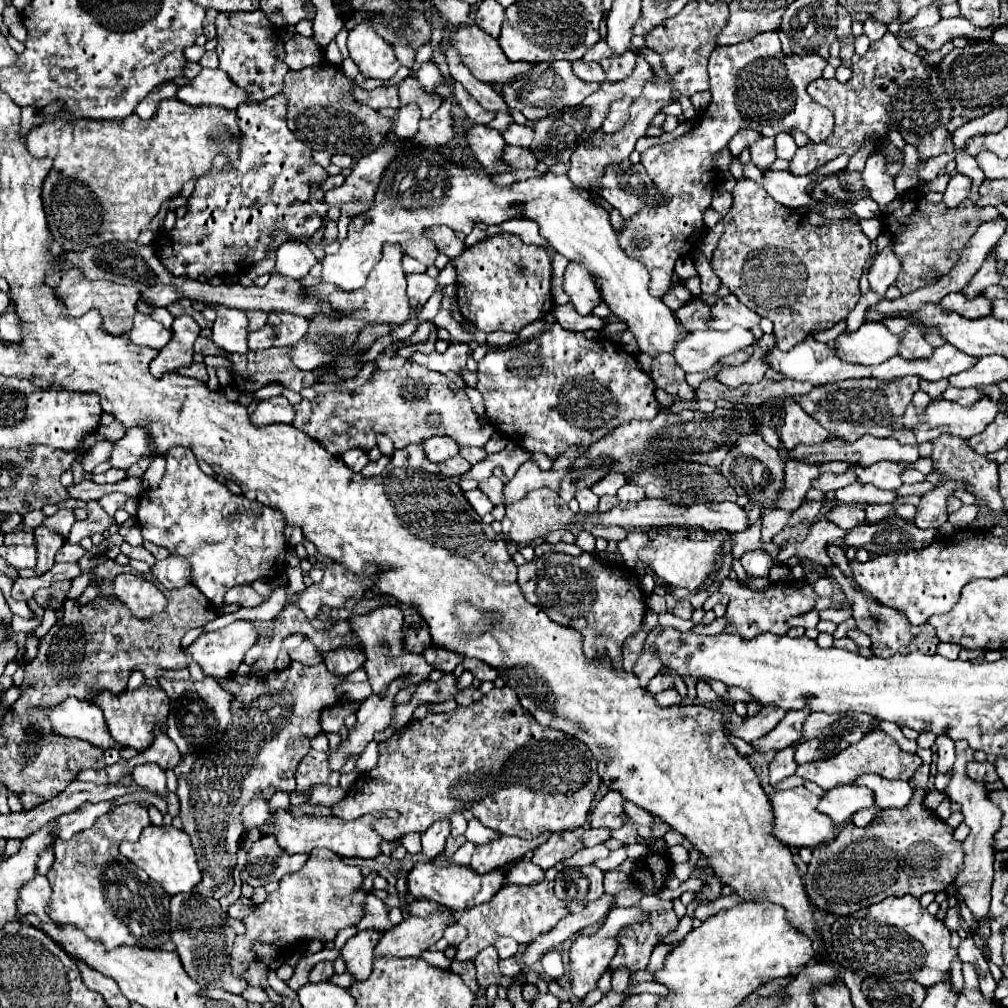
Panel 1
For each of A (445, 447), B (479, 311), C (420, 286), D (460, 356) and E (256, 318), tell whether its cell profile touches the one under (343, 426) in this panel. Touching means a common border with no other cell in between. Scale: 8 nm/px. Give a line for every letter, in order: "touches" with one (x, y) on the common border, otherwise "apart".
A: touches (442, 435)
B: apart
C: apart
D: touches (434, 370)
E: apart

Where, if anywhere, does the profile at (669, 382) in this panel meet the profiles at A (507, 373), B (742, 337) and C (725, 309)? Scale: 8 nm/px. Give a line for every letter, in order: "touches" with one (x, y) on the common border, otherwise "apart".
A: touches (652, 380)
B: touches (678, 364)
C: apart

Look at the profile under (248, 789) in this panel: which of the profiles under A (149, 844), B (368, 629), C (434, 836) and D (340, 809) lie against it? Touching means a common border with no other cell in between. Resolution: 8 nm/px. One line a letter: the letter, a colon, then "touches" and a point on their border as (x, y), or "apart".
A: touches (195, 855)
B: touches (365, 673)
C: apart
D: apart

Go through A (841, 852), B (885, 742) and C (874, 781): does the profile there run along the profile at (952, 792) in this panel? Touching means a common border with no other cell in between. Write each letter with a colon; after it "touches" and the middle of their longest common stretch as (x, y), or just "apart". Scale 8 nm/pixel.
A: touches (963, 862)
B: apart
C: apart

